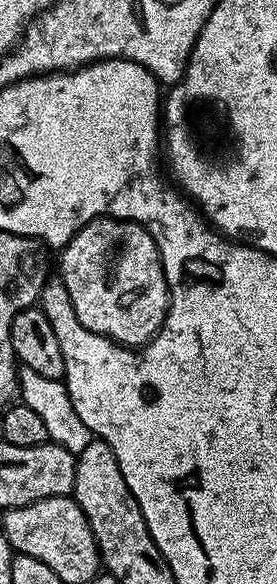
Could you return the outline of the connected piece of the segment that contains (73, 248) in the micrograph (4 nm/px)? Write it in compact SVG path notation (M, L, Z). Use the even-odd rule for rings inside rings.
M94 218L70 238L59 255L59 282L66 288L76 319L84 329L131 349L145 346L158 334L170 307L170 290L159 249L146 228L130 220Z

